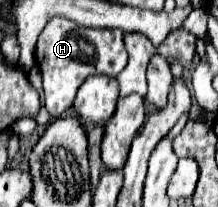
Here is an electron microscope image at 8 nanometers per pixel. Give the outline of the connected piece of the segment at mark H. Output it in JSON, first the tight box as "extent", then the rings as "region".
{"extent":[37,17,127,117],"region":[[[53,17],[45,29],[39,35],[37,41],[37,65],[43,77],[43,91],[45,91],[45,107],[51,117],[59,117],[65,109],[73,105],[73,99],[77,95],[77,89],[89,75],[109,75],[115,77],[121,73],[121,69],[127,65],[127,51],[123,47],[123,33],[119,29],[89,29],[89,27],[79,27],[75,21],[63,19],[63,17]]]}

